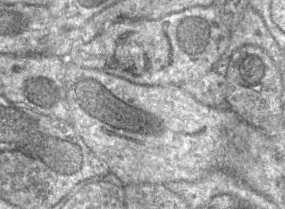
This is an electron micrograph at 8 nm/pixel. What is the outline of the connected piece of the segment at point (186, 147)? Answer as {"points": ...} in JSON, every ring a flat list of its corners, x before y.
{"points":[[66,62,64,81,69,123,94,155,104,161,110,173,117,176,124,185,166,185,171,182,195,182,202,179,208,172,220,168,224,134,240,118,228,106,210,107,197,101,180,85,139,85,71,62]]}

